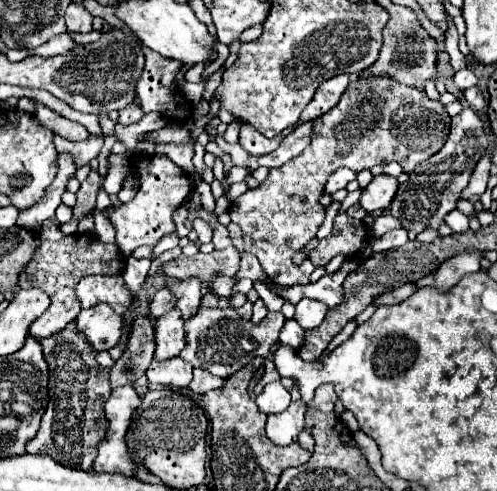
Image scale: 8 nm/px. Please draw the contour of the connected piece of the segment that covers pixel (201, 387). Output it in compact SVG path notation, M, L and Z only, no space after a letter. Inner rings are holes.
M194 368L194 378L190 382L190 390L196 392L196 394L206 394L210 390L216 390L216 388L222 388L224 386L224 380L222 378L216 378L216 376L210 376L210 372L202 370L202 368Z

